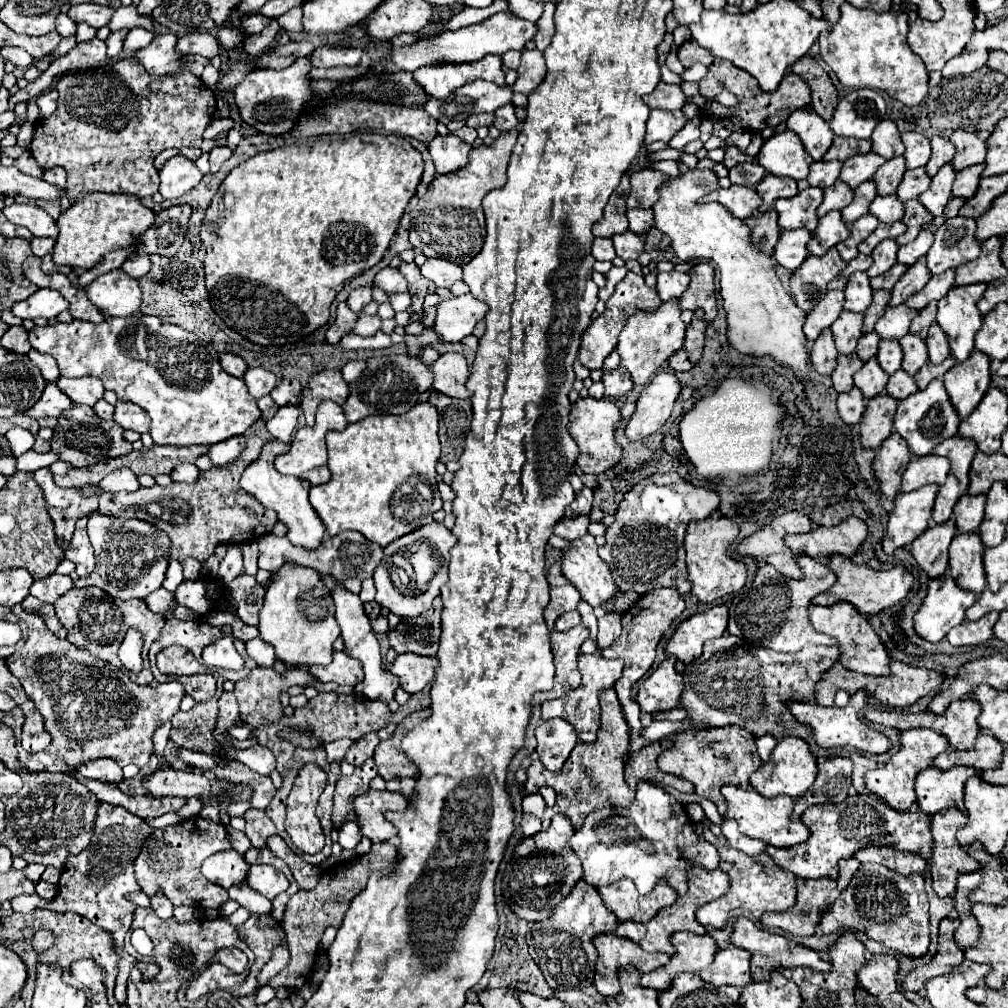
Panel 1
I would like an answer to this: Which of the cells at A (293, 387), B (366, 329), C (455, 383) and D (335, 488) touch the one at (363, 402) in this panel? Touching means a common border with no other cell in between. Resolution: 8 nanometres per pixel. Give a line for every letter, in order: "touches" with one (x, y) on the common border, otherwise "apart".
A: apart
B: apart
C: touches (433, 376)
D: touches (385, 413)

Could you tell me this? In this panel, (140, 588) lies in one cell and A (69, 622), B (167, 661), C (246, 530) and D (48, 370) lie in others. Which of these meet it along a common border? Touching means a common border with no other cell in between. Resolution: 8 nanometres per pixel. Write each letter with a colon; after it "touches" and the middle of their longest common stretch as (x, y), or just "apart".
A: touches (108, 593)
B: apart
C: touches (145, 521)
D: apart

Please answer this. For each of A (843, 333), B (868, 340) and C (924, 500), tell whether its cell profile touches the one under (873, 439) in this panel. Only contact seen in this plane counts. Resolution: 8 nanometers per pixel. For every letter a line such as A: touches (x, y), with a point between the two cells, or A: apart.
A: apart
B: apart
C: apart

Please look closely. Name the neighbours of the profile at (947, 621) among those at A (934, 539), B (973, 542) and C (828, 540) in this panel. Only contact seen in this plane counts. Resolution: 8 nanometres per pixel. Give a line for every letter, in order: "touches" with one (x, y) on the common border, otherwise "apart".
A: touches (939, 575)
B: touches (960, 585)
C: apart

